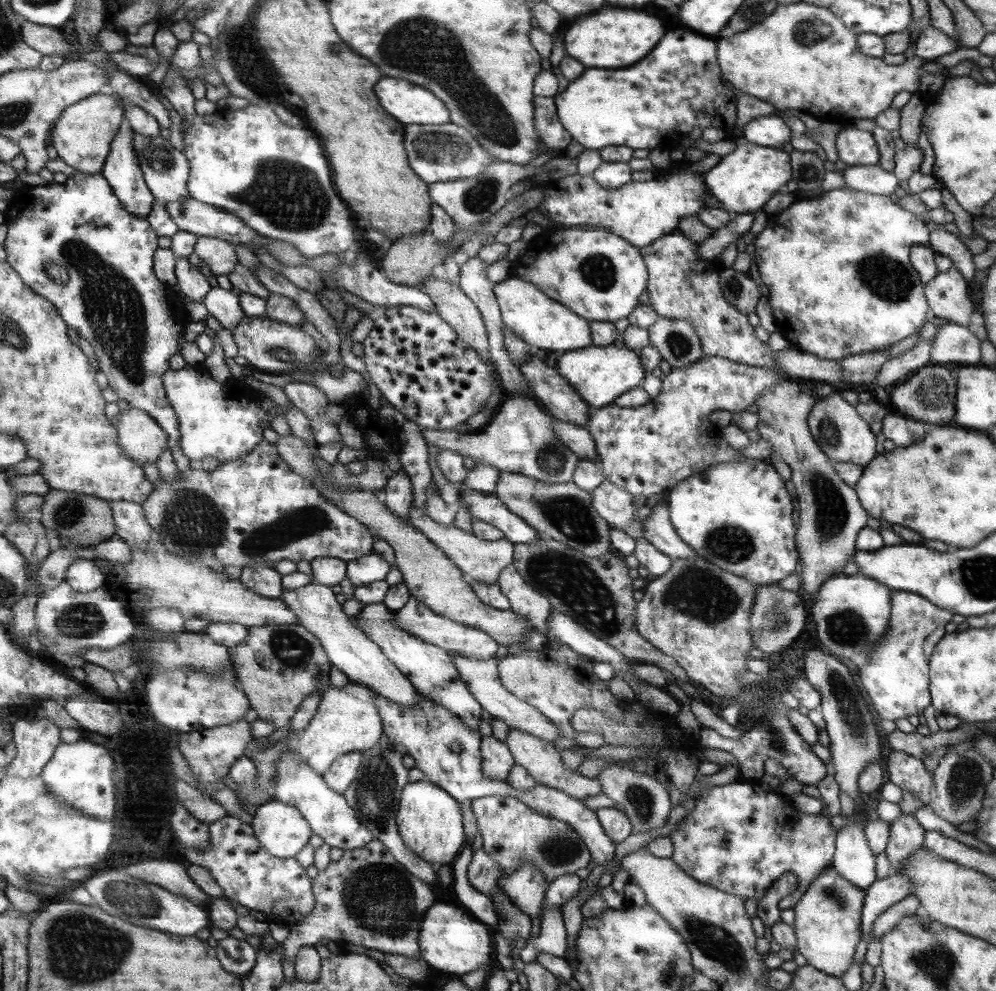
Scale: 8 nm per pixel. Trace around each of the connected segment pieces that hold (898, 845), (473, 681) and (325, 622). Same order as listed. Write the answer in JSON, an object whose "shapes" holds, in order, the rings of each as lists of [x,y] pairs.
{"shapes":[[[[904,813],[892,821],[889,827],[889,841],[884,851],[897,874],[901,866],[907,864],[907,858],[920,845],[924,845],[926,831],[914,815]]],[[[458,653],[450,655],[455,660],[456,668],[459,668],[460,676],[467,683],[471,693],[475,695],[475,698],[483,706],[483,710],[489,712],[492,717],[503,720],[509,727],[519,728],[538,738],[550,741],[552,744],[554,744],[554,739],[563,737],[561,730],[553,722],[547,720],[537,708],[524,703],[522,700],[518,700],[518,698],[502,686],[496,658],[474,660],[474,658],[464,658],[465,656]]],[[[312,582],[296,590],[284,590],[281,600],[297,616],[299,624],[311,631],[324,646],[331,664],[342,671],[350,682],[374,689],[392,702],[411,709],[417,701],[417,693],[410,680],[406,679],[387,656],[367,635],[353,625],[351,618],[343,612],[330,587]]]]}

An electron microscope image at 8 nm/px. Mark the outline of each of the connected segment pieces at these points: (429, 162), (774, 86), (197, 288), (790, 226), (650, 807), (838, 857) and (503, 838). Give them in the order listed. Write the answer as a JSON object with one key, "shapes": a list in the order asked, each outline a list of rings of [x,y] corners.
{"shapes":[[[[454,123],[408,125],[405,131],[404,145],[410,165],[428,186],[434,182],[448,182],[459,178],[480,176],[492,161],[498,161],[487,153],[487,149],[484,149],[482,143],[467,128],[455,126]]],[[[802,1],[778,5],[760,24],[717,41],[724,80],[732,84],[735,91],[753,96],[758,102],[772,104],[776,110],[799,110],[821,122],[837,125],[869,124],[890,106],[898,92],[919,93],[920,68],[928,63],[915,54],[900,66],[864,55],[856,46],[855,31],[846,26],[843,19],[831,10]]],[[[177,258],[175,264],[177,285],[185,294],[188,301],[203,302],[211,289],[208,278],[199,271],[198,267],[192,267],[187,258]]],[[[849,187],[830,190],[822,194],[819,198],[812,200],[796,200],[786,209],[777,213],[767,214],[767,224],[765,228],[754,238],[755,248],[754,260],[764,284],[769,290],[769,303],[773,310],[773,315],[778,324],[777,332],[784,335],[786,341],[793,348],[802,349],[804,352],[815,354],[824,360],[838,361],[855,354],[872,353],[888,349],[903,338],[908,338],[918,331],[918,328],[926,324],[930,317],[931,307],[926,295],[925,285],[919,277],[919,271],[912,268],[910,264],[910,254],[912,245],[928,246],[931,244],[931,232],[928,230],[928,222],[919,219],[912,211],[907,211],[899,203],[894,203],[890,195],[868,194],[851,190]]],[[[606,765],[595,779],[600,783],[602,794],[612,798],[628,817],[634,833],[643,833],[669,822],[668,818],[672,812],[669,792],[655,778],[626,767]]],[[[858,816],[846,817],[847,823],[838,832],[836,840],[835,854],[833,856],[832,867],[834,867],[848,882],[854,886],[866,890],[876,879],[877,870],[875,867],[875,854],[872,852],[863,831],[862,825],[858,825],[860,821]]],[[[488,796],[471,800],[470,808],[476,816],[477,829],[482,835],[481,849],[499,866],[499,878],[508,878],[525,862],[535,866],[552,884],[564,874],[575,874],[588,865],[590,848],[581,835],[567,822],[536,813],[511,796]]]]}

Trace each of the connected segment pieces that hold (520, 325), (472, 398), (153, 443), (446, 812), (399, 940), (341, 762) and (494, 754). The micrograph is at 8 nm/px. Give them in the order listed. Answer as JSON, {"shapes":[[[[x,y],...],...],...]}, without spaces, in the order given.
{"shapes":[[[[512,275],[494,284],[493,291],[500,307],[504,326],[512,330],[526,344],[551,350],[558,355],[572,350],[587,349],[594,344],[590,322],[564,306],[563,303],[556,302],[541,291],[535,283]]],[[[389,306],[374,316],[374,329],[363,340],[364,347],[364,362],[366,363],[366,370],[369,372],[370,378],[374,384],[381,391],[381,396],[385,402],[388,402],[394,409],[402,413],[406,420],[415,422],[418,426],[432,429],[432,430],[450,430],[456,428],[458,424],[466,422],[473,414],[480,412],[485,408],[488,401],[491,400],[491,393],[495,392],[495,387],[492,386],[493,380],[491,379],[491,367],[484,362],[483,357],[479,351],[474,350],[467,342],[459,337],[458,332],[454,330],[450,323],[448,323],[441,314],[437,311],[427,311],[422,307],[417,306]]],[[[129,407],[112,419],[119,430],[119,445],[128,458],[154,464],[168,448],[167,431],[145,410]]],[[[428,779],[409,782],[404,787],[397,815],[398,832],[404,844],[426,862],[453,864],[458,852],[465,847],[460,806],[448,791]]],[[[372,839],[362,848],[344,851],[340,860],[331,862],[312,879],[312,888],[315,908],[300,921],[300,924],[291,927],[288,937],[281,944],[282,961],[295,960],[302,947],[316,945],[322,939],[342,946],[354,944],[415,959],[422,957],[419,934],[423,918],[426,916],[426,910],[438,900],[439,894],[423,879],[416,878],[416,875],[400,863],[381,840]]],[[[363,751],[349,752],[333,760],[328,772],[322,777],[334,792],[343,790],[354,780],[363,759]]],[[[494,735],[482,738],[483,773],[492,780],[505,781],[515,763],[508,745]]]]}

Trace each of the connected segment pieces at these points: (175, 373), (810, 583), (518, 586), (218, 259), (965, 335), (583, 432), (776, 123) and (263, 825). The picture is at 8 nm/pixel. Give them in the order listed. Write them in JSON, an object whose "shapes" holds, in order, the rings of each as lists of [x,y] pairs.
{"shapes":[[[[202,365],[167,370],[163,376],[163,385],[166,387],[167,398],[179,417],[181,449],[193,463],[205,458],[215,458],[222,463],[243,457],[264,441],[264,430],[271,428],[268,412],[255,401],[241,397],[242,386],[238,381],[216,382]]],[[[784,379],[769,389],[764,389],[753,402],[758,417],[759,435],[764,440],[768,440],[772,444],[772,452],[776,456],[780,456],[782,462],[786,462],[790,466],[791,480],[796,487],[796,494],[798,494],[800,502],[798,546],[800,563],[802,564],[801,592],[804,592],[806,599],[809,600],[819,596],[820,589],[830,577],[843,574],[844,566],[851,560],[852,554],[856,554],[858,536],[867,526],[869,517],[867,509],[859,501],[858,491],[855,487],[848,486],[839,477],[839,473],[835,469],[835,462],[828,458],[827,453],[813,439],[811,429],[808,426],[808,417],[816,401],[815,397],[800,390],[798,383]]],[[[513,564],[506,566],[500,574],[499,586],[502,594],[510,600],[511,611],[525,616],[542,634],[550,633],[550,616],[555,612],[550,600],[539,594],[518,572]]],[[[199,236],[193,249],[208,264],[214,275],[225,275],[239,263],[236,247],[219,238]]],[[[945,323],[933,340],[932,364],[954,362],[960,365],[978,365],[980,341],[967,327]]],[[[554,418],[554,429],[560,438],[580,459],[596,462],[598,458],[595,439],[587,427]]],[[[777,115],[760,116],[750,120],[745,125],[743,136],[748,142],[758,146],[782,148],[787,142],[792,142],[793,131]]],[[[278,800],[258,805],[252,818],[257,841],[268,854],[278,858],[296,856],[313,835],[300,811]]]]}

